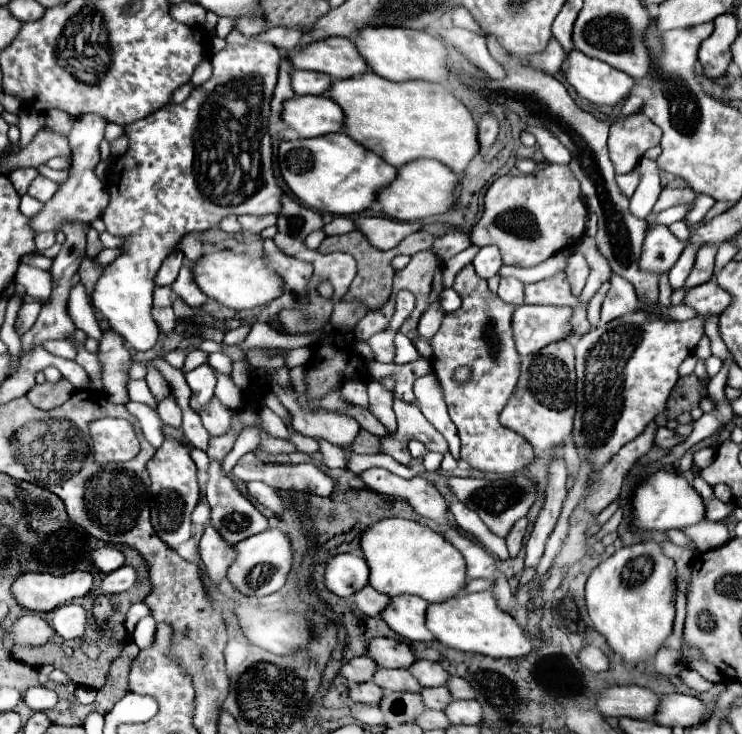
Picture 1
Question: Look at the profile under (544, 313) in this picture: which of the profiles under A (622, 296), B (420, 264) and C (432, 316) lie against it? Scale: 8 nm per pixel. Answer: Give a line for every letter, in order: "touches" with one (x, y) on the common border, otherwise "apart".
A: apart
B: apart
C: apart

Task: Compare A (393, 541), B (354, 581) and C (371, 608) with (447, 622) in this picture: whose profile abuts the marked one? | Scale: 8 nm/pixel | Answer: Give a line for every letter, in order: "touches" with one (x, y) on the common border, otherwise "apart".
A: touches (448, 599)
B: apart
C: apart

